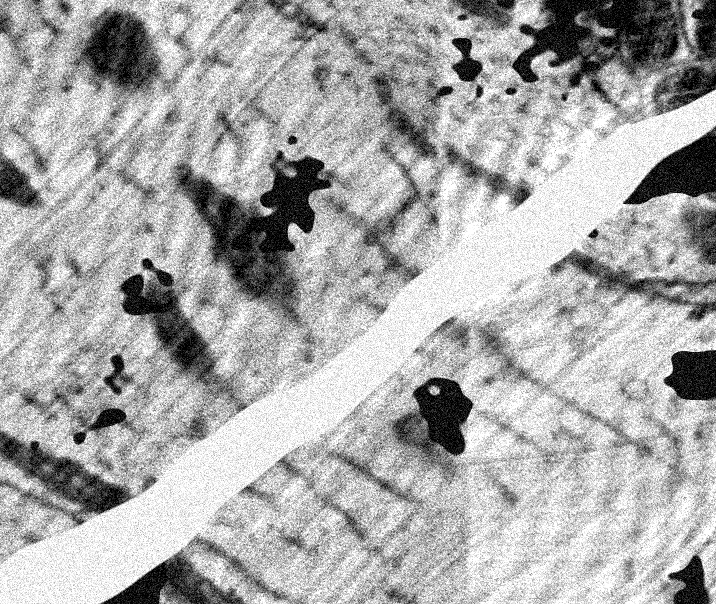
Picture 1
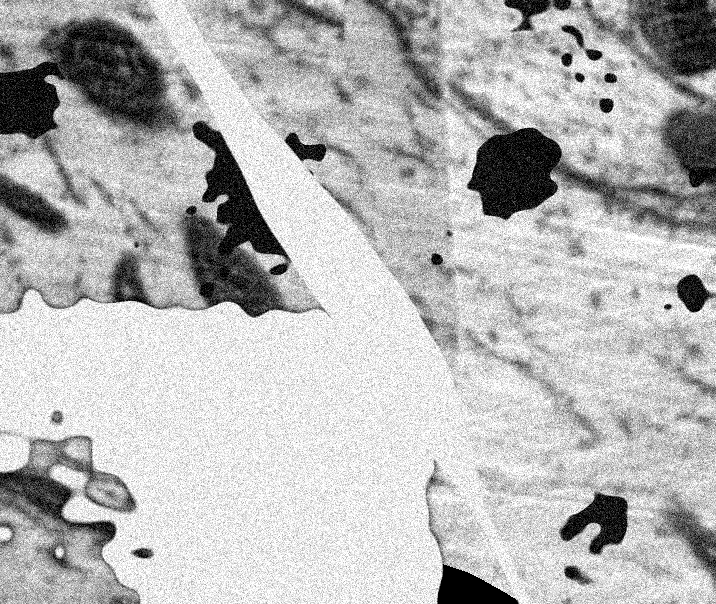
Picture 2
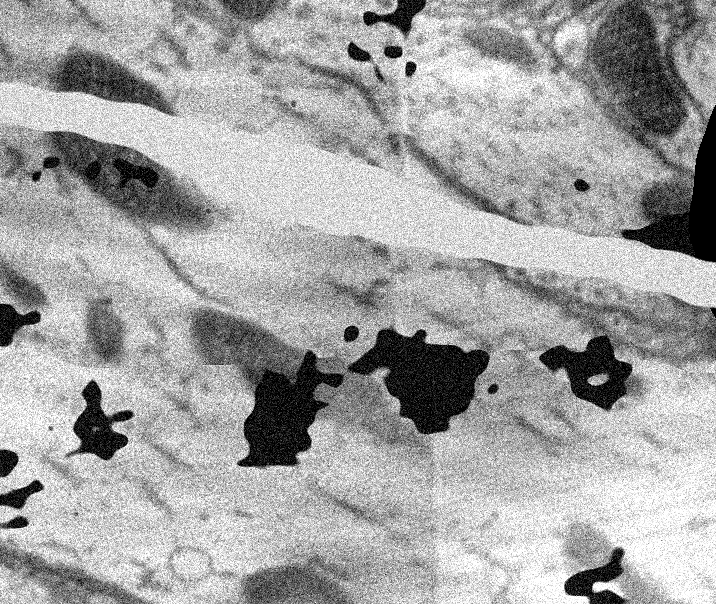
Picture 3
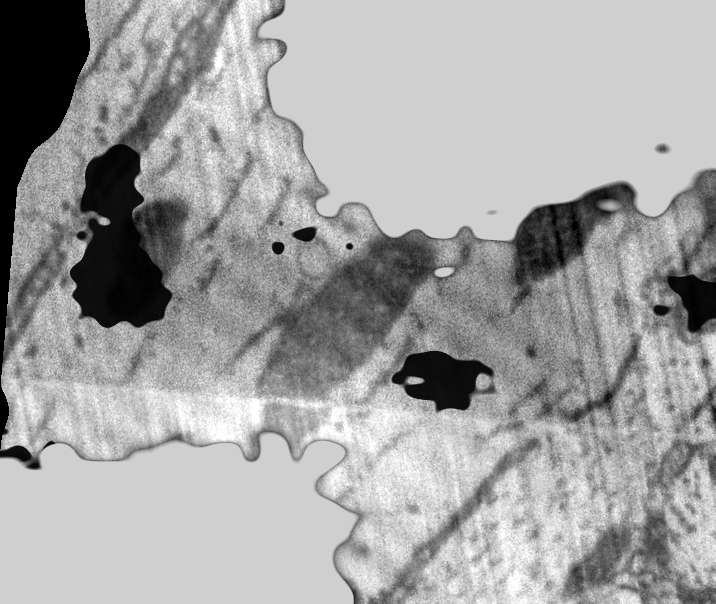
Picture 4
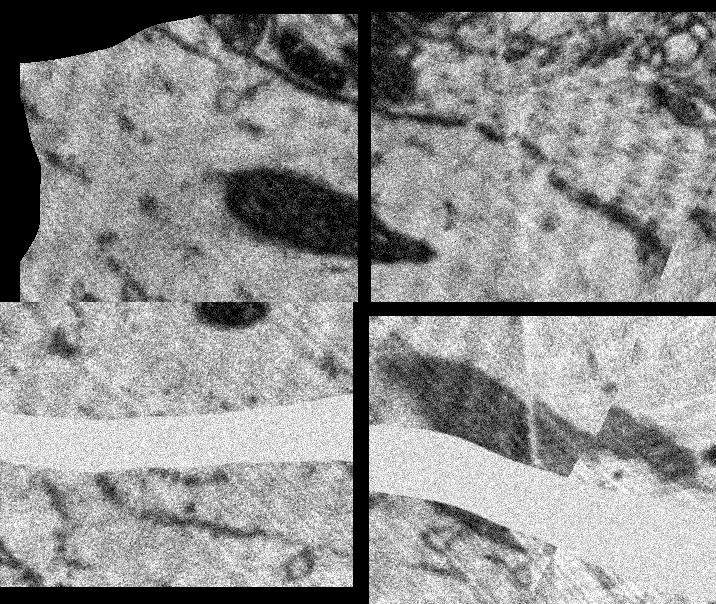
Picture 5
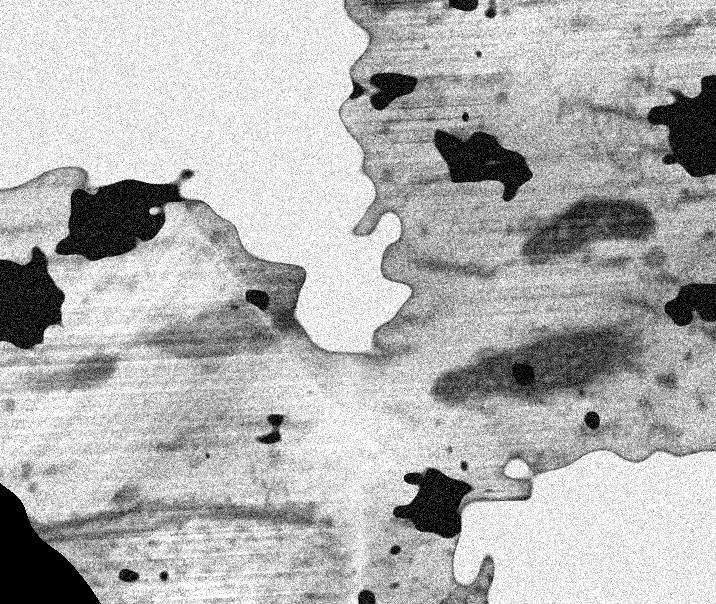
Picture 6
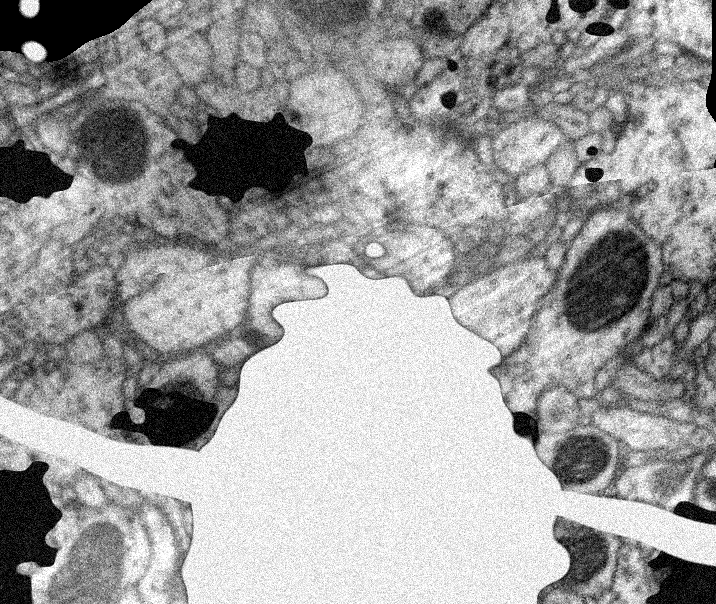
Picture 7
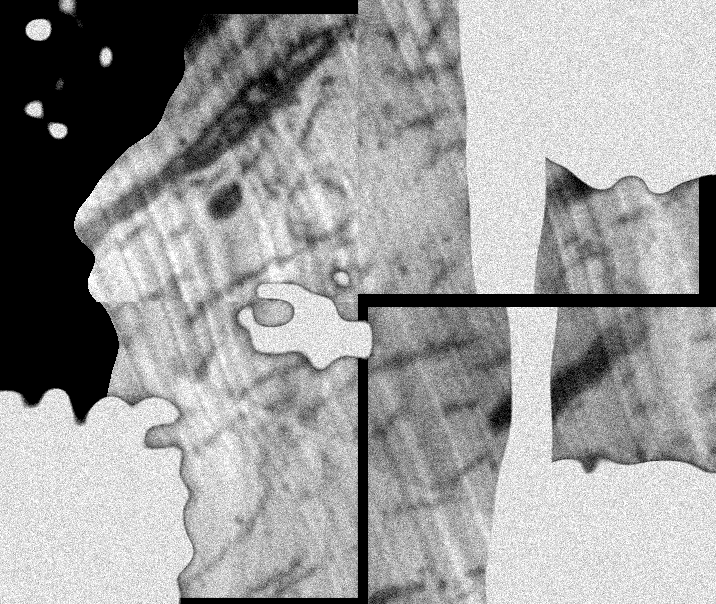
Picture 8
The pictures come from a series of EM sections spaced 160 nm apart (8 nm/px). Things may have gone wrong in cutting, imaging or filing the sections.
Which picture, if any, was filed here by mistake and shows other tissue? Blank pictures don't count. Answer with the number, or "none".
7

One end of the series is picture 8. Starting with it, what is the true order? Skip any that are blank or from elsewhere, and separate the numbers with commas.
8, 6, 5, 4, 3, 2, 1

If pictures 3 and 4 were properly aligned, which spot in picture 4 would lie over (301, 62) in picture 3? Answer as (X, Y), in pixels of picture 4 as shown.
(643, 336)

